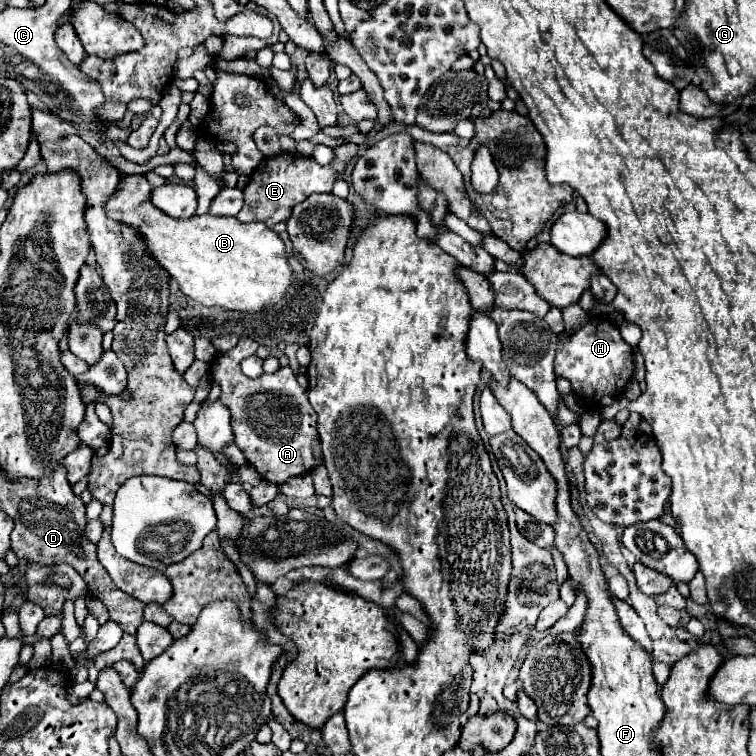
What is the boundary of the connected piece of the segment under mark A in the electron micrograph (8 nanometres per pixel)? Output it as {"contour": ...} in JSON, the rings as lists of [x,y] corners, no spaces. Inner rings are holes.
{"contour":[[[240,338],[238,344],[214,358],[210,364],[212,382],[222,388],[220,402],[228,406],[232,414],[232,430],[236,436],[236,444],[244,450],[248,462],[256,468],[256,472],[274,484],[284,484],[292,476],[300,476],[310,472],[316,466],[312,454],[312,440],[316,438],[316,414],[306,398],[306,390],[302,390],[296,382],[296,374],[286,366],[276,374],[264,374],[260,378],[248,378],[240,370],[240,362],[246,356],[256,354],[258,342],[252,338]]]}

